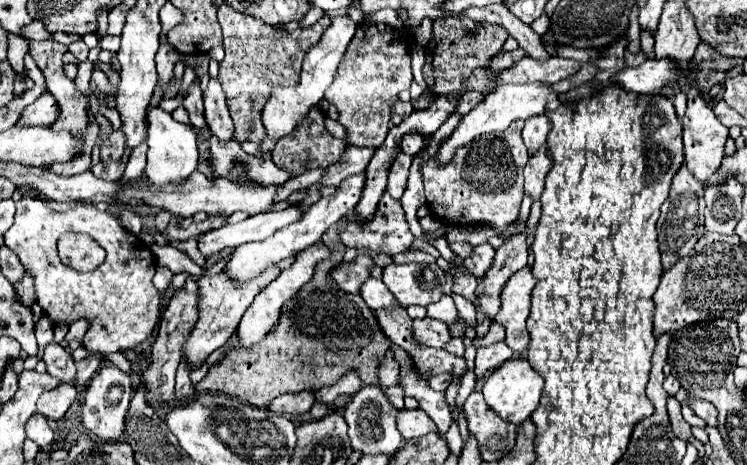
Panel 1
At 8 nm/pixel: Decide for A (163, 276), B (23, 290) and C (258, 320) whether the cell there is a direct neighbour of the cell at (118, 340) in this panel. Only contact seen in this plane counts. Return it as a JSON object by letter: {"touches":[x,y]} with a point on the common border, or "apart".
{"A":{"touches":[154,284]},"B":{"touches":[32,283]},"C":"apart"}

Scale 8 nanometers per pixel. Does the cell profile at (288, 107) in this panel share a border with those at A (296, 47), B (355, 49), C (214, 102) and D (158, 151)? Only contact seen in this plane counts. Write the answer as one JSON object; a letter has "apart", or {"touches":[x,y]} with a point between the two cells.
{"A":{"touches":[288,86]},"B":{"touches":[341,61]},"C":"apart","D":"apart"}

